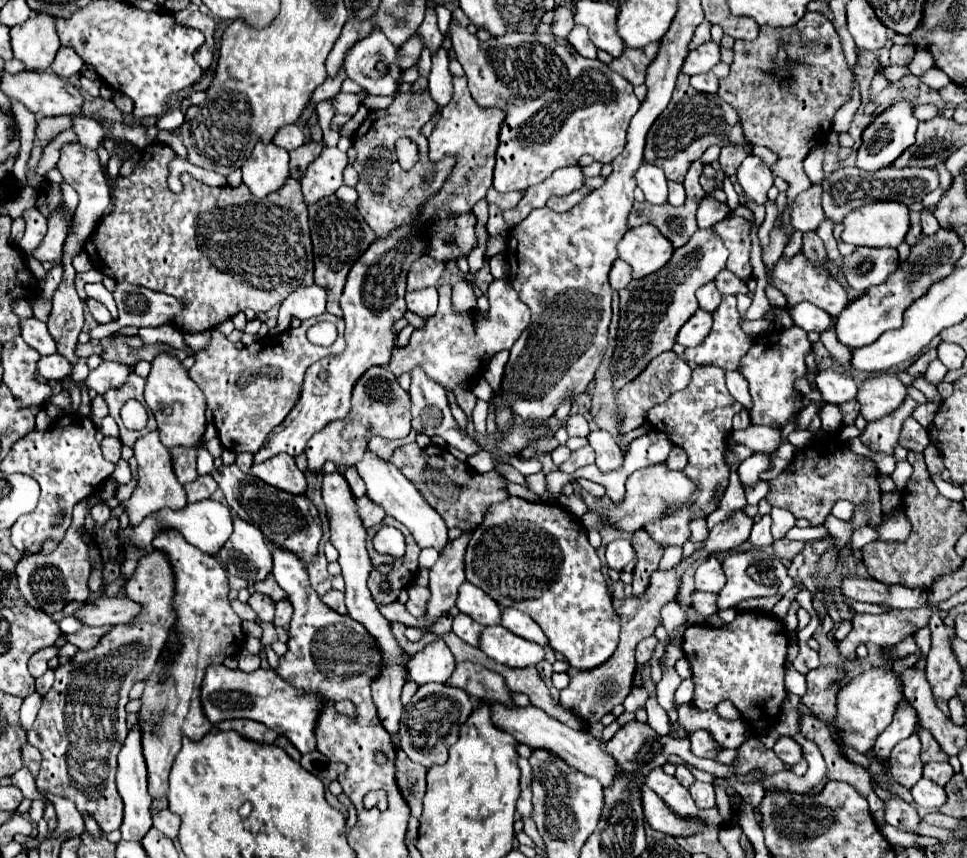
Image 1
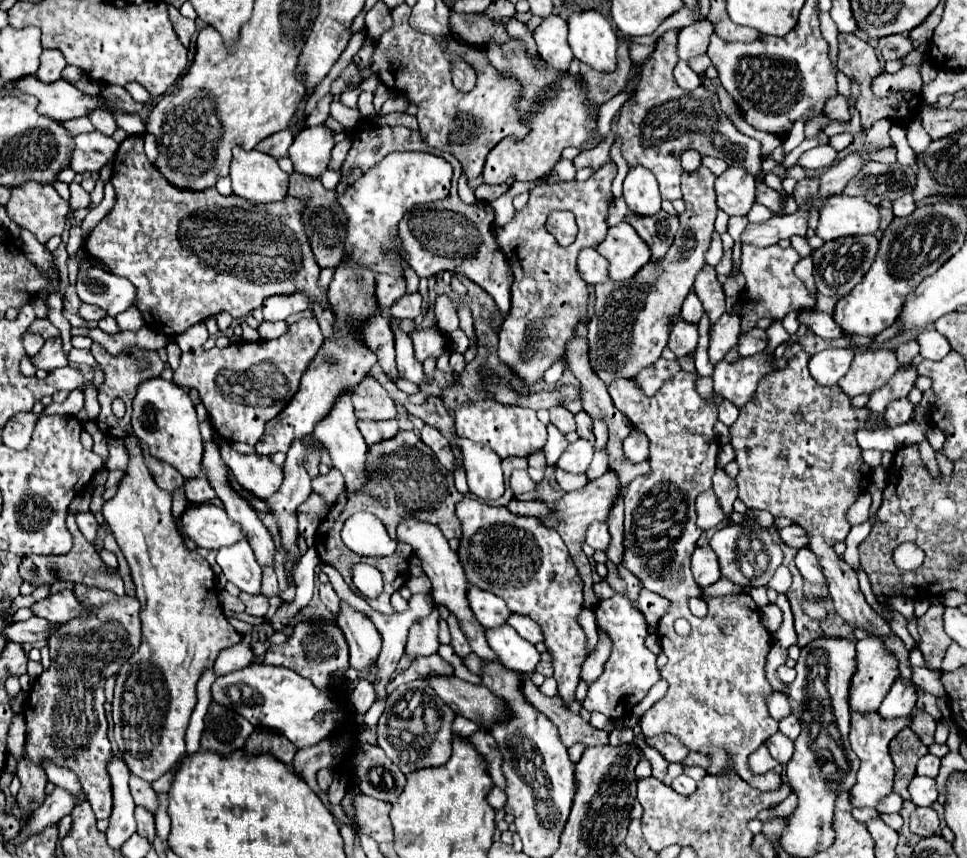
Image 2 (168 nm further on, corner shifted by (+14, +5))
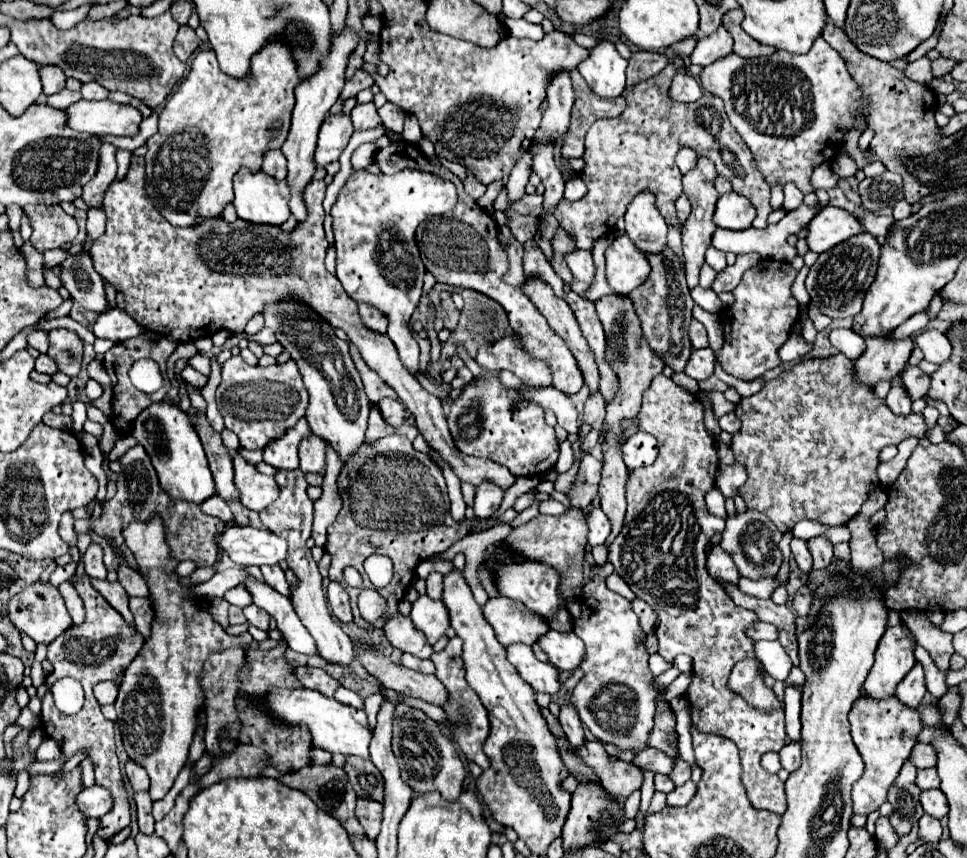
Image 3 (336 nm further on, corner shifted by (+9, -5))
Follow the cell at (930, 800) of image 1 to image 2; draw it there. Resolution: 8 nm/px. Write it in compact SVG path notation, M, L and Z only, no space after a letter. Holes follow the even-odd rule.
M914 776L908 786L908 792L910 792L910 800L916 806L932 806L938 798L934 778L926 778L926 776Z

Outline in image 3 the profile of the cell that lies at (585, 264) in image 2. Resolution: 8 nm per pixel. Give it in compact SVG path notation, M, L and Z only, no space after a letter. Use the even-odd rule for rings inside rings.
M573 250L565 256L565 260L567 260L567 266L569 266L573 278L591 284L593 274L595 274L595 264L593 264L593 258L591 258L591 252Z

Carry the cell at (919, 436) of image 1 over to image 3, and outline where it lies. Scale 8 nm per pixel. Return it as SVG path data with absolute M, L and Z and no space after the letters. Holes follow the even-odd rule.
M895 376L895 380L891 380L891 390L889 390L885 402L887 402L887 406L895 414L901 414L901 416L911 414L911 398L907 396L907 392L905 392L899 376Z

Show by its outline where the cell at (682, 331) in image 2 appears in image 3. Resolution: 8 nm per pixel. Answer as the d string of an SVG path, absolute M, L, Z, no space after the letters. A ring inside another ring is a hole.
M703 348L703 350L693 350L691 360L685 368L685 374L691 376L693 380L701 382L711 378L715 372L715 354L711 348Z

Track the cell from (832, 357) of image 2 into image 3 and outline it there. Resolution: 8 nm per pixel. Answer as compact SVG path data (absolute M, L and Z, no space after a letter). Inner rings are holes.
M927 310L917 312L917 314L915 314L915 316L911 316L907 322L903 322L903 324L893 332L893 336L895 336L895 338L903 338L903 336L917 336L917 334L927 326L927 322L929 322L929 314L927 314Z

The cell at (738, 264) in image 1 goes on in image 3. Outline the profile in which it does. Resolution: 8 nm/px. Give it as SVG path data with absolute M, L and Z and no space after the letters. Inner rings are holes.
M709 246L707 248L707 254L705 254L705 262L713 268L713 270L723 270L727 264L725 264L725 252L719 252L717 248Z

